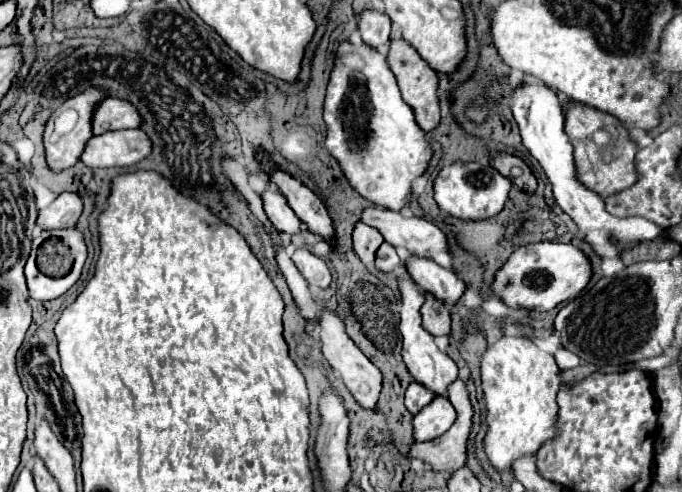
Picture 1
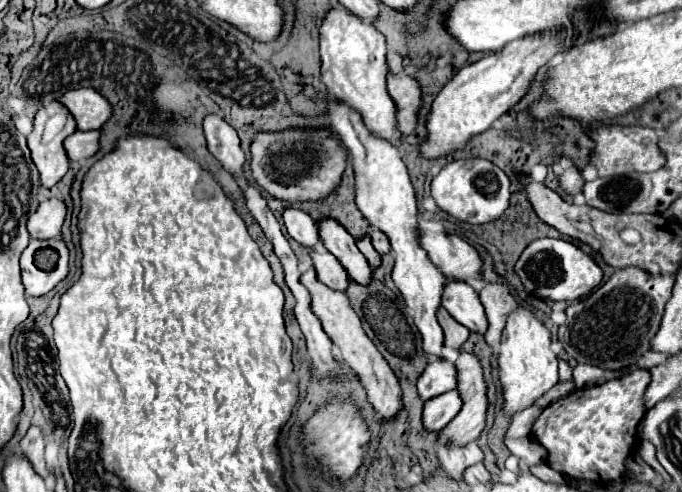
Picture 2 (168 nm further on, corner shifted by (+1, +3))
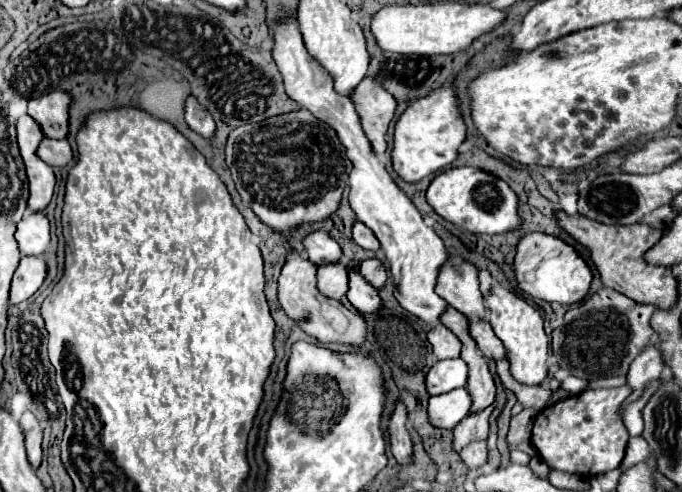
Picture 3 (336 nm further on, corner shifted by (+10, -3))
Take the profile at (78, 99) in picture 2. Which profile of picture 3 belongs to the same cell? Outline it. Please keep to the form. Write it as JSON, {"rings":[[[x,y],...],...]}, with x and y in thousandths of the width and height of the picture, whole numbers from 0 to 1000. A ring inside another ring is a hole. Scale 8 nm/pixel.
{"rings":[[[75,187],[43,203],[40,232],[60,252],[66,280],[98,280],[101,272],[101,207],[104,191]]]}

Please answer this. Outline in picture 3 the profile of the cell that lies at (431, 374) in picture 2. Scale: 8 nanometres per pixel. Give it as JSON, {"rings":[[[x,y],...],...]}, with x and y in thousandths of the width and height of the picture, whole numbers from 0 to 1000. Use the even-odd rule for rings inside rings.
{"rings":[[[676,728],[644,732],[623,768],[632,805],[644,805],[667,789],[679,789],[682,776],[685,776],[685,740],[676,736]]]}

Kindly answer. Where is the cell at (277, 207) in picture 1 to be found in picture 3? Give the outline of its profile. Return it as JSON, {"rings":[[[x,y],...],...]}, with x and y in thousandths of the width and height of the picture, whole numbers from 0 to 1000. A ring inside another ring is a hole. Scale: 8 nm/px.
{"rings":[[[474,467],[456,472],[444,484],[444,500],[450,508],[450,520],[459,537],[482,537],[482,533],[497,533],[503,512],[497,496]]]}

